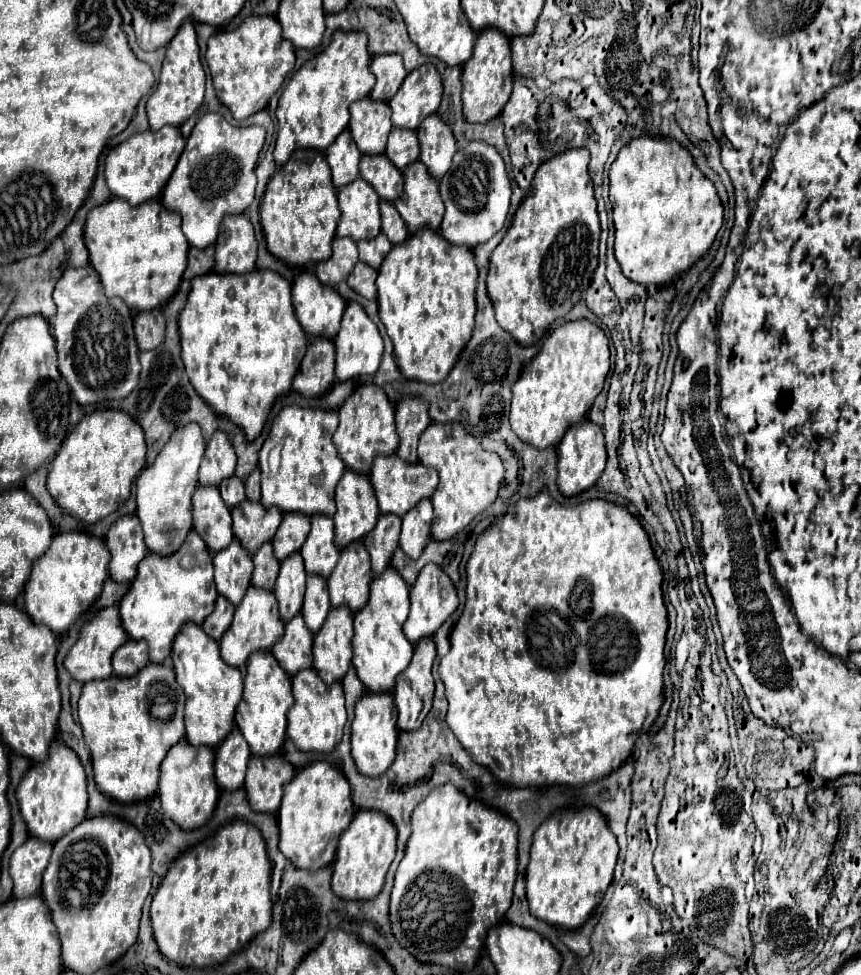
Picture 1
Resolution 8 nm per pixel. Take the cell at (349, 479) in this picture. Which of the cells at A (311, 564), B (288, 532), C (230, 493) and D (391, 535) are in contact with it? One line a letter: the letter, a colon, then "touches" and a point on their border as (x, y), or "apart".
A: touches (333, 535)
B: apart
C: apart
D: touches (373, 527)

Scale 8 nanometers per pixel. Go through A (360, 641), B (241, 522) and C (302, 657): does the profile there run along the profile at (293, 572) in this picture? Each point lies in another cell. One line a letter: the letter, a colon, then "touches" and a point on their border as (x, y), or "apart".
A: apart
B: apart
C: touches (292, 618)

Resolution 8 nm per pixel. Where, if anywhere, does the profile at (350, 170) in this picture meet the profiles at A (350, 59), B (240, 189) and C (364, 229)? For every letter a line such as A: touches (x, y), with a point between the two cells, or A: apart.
A: touches (334, 140)
B: apart
C: touches (348, 184)

